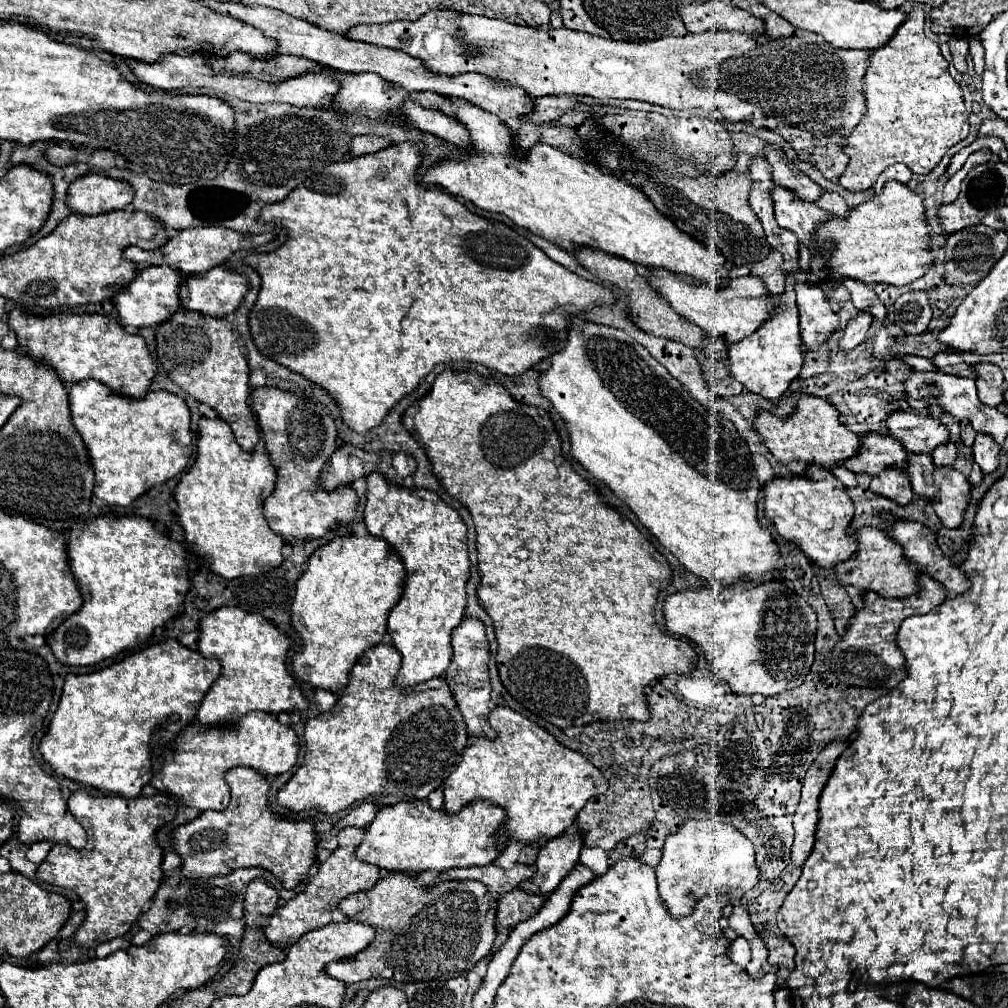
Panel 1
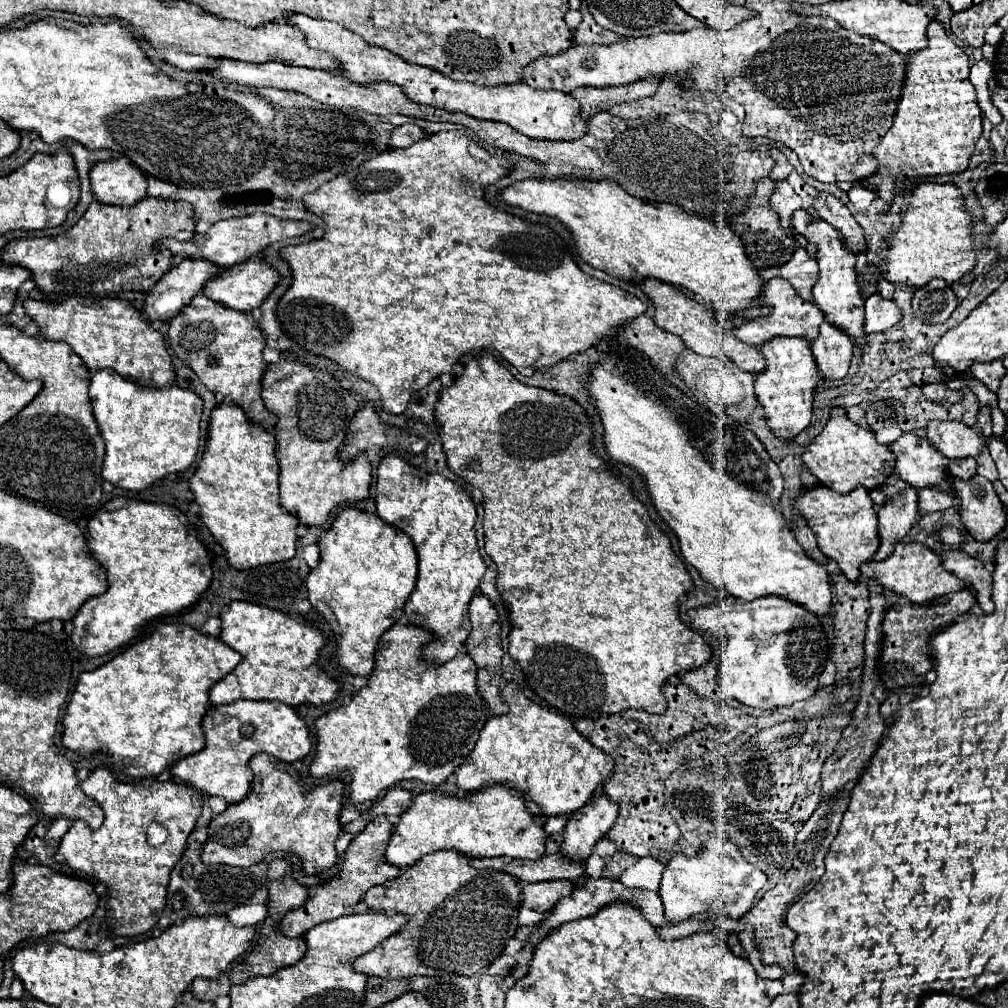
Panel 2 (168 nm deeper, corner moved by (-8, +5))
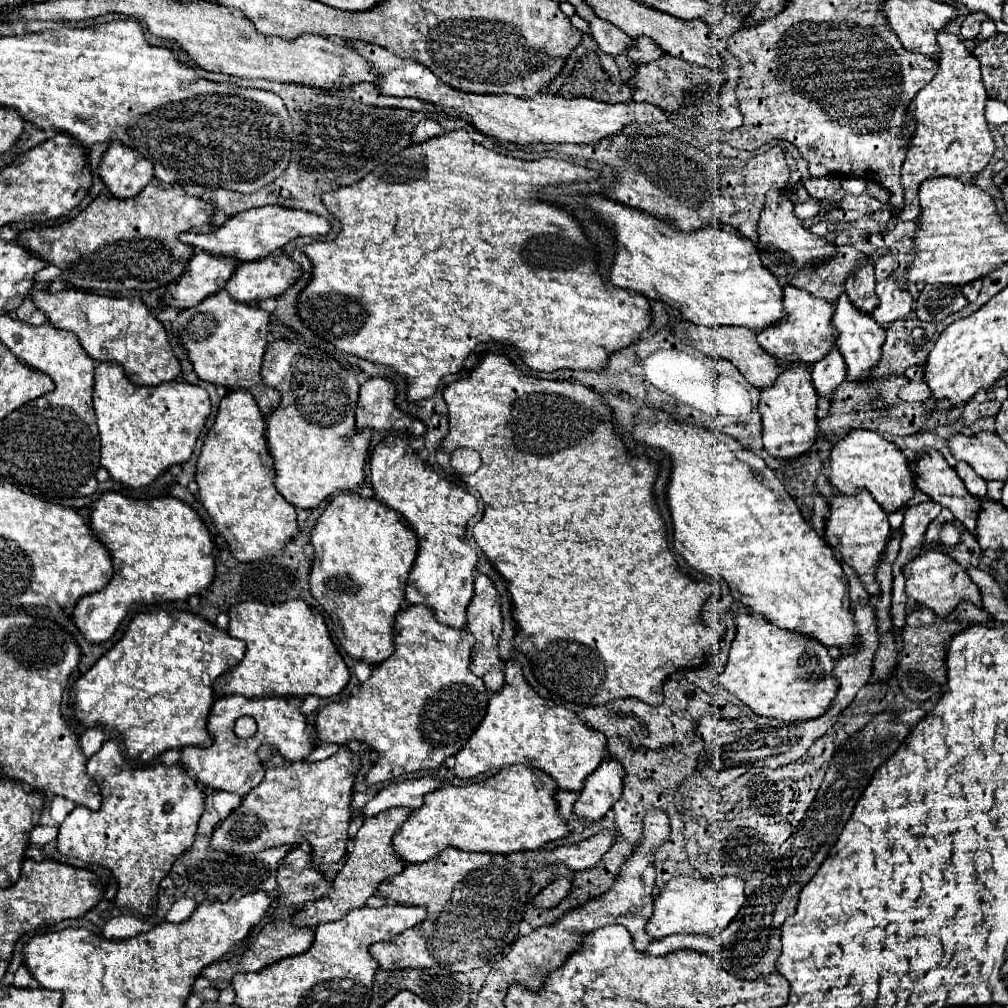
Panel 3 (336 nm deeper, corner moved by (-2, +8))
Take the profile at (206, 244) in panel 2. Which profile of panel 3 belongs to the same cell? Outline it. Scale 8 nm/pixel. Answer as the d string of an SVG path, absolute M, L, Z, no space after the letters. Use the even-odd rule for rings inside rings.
M261 206L253 210L245 210L233 218L229 218L221 228L211 230L209 234L193 234L185 232L181 234L181 240L191 244L197 250L205 250L211 254L225 254L233 256L241 262L251 262L265 258L277 250L283 250L283 246L299 236L325 236L331 230L329 222L325 218L319 218L311 212L295 210L295 208L279 208L279 206Z

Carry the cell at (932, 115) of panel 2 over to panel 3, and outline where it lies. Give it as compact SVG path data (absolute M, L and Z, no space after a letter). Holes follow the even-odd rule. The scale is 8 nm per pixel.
M949 32L937 34L941 48L939 72L935 78L913 98L909 114L915 118L917 132L907 150L907 158L901 168L901 184L905 188L905 208L899 220L909 222L919 218L919 186L923 180L937 176L971 176L985 170L995 152L995 142L985 120L987 92L981 80L979 60L967 52L963 40Z

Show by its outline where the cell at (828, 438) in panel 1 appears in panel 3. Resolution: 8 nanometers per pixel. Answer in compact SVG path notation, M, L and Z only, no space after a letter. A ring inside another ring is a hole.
M851 430L845 438L833 444L829 458L829 480L841 494L857 494L861 488L865 488L875 496L887 514L905 508L915 496L915 476L909 460L893 442L879 436L877 432Z

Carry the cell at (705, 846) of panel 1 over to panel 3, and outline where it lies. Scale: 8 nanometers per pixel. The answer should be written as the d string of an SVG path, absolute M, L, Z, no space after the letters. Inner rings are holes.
M677 876L669 880L653 906L653 916L647 922L647 932L653 940L661 940L673 934L719 934L737 916L745 904L745 882L737 876L723 876L719 880L695 880Z

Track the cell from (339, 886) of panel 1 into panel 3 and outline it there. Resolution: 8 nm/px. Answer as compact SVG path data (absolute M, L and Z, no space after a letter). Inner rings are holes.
M389 808L373 818L367 818L351 842L351 852L347 854L345 866L333 880L331 894L317 902L305 904L303 910L293 916L293 924L295 926L317 926L323 922L335 922L335 920L343 918L347 912L351 912L355 908L363 908L365 902L377 892L377 884L403 872L405 862L393 850L393 834L411 816L411 812L413 810L409 810L409 808Z

